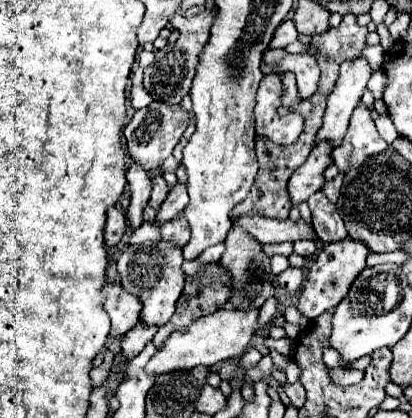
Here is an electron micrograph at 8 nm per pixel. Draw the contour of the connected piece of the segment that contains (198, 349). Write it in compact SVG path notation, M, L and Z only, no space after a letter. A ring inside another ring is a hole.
M257 309L249 311L217 311L211 315L205 315L191 323L185 329L173 331L163 345L157 349L157 353L149 359L145 371L147 375L163 375L163 373L173 373L173 371L189 371L199 365L203 367L217 367L217 363L227 361L227 359L239 359L249 345L249 339L257 331Z

